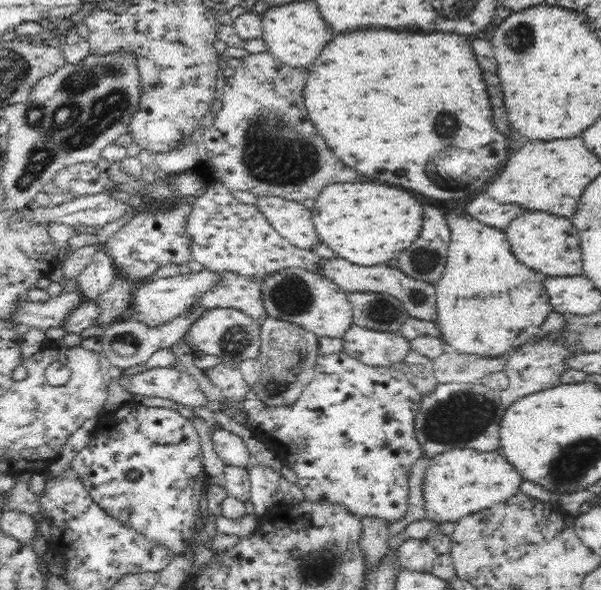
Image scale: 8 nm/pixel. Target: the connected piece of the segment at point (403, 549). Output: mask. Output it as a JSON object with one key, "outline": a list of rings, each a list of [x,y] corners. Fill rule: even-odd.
{"outline":[[[408,539],[398,548],[396,557],[403,569],[423,573],[433,569],[438,553],[425,539]]]}

